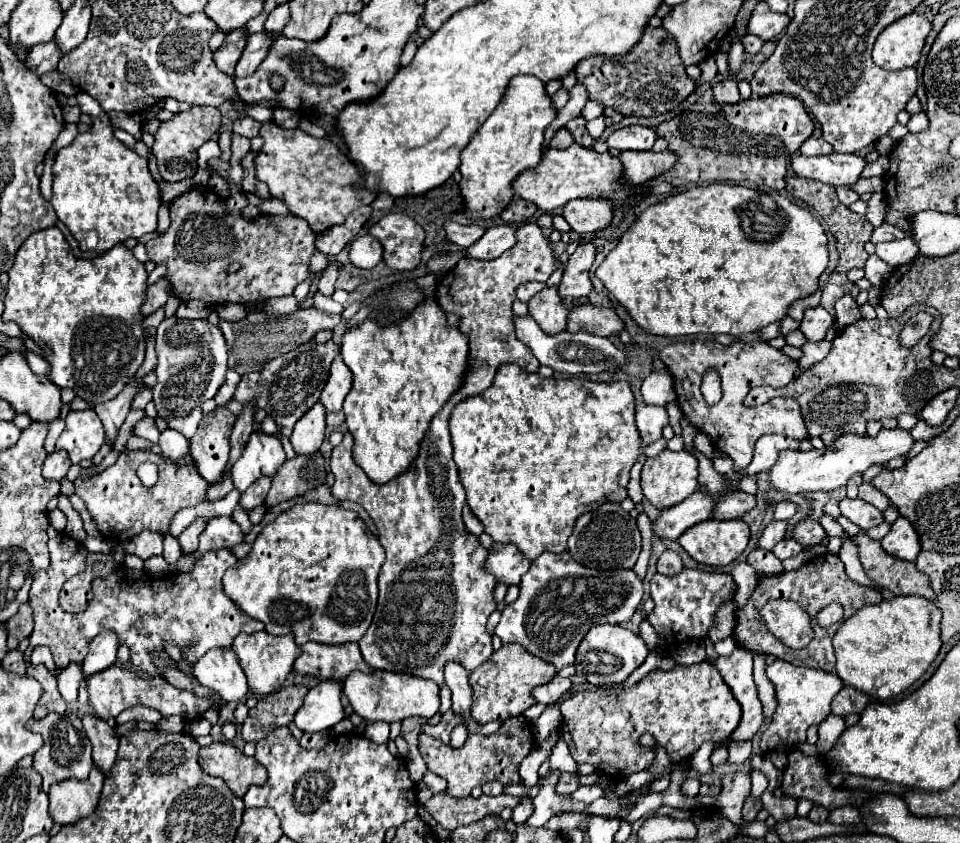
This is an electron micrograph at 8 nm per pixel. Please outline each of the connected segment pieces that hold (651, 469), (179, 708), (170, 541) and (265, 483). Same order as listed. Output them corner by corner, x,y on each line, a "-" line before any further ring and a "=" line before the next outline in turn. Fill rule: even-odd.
668,448
656,456
648,458
642,466
642,492
644,498
658,510
666,510
668,506
680,504
684,498
688,498
692,492
698,490
698,460
688,452
670,452
=
116,662
104,672
90,676
88,692
90,692
90,706
94,708
96,716
102,720
116,718
120,712
138,704
158,710
164,718
182,716
184,720
194,720
194,718
200,718
214,704
210,698
200,698
190,690
178,690
172,684
168,684
164,678
152,678
150,674
144,674
144,670
136,670
132,662
124,662
124,664
=
166,536
166,540
164,540
164,554
162,556
169,565
176,564
178,558
182,556
180,544
178,544
178,540
174,536
=
268,476
258,478
258,480
242,494
240,506
242,506
244,510
252,510
254,506
262,506
262,504
264,504
264,498
266,498
266,494
268,494
268,490
270,490
270,484
272,484
272,480
270,480

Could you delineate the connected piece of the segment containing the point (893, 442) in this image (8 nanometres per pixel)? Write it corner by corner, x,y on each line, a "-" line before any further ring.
882,428
876,436
856,436
856,434
844,434
836,438
828,448
824,450
786,450
780,452
778,462
770,468
772,488
786,492
786,494
812,494
818,490
830,492
840,486
844,486
854,474
864,474
874,464
884,464
892,458
904,456
912,450
914,438
910,430
902,428

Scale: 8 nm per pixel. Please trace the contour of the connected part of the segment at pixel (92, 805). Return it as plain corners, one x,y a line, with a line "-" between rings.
94,766
84,782
72,778
52,784
48,796
50,816
54,818
54,822
66,826
70,822
78,822
84,816
90,816
98,806
104,778
104,772

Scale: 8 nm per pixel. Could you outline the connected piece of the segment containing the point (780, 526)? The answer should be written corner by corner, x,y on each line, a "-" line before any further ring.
774,520
772,524
768,524
758,540
758,546
760,548
766,548
766,550
772,550
776,546
776,542
780,542
786,534
786,528
788,528
788,520

